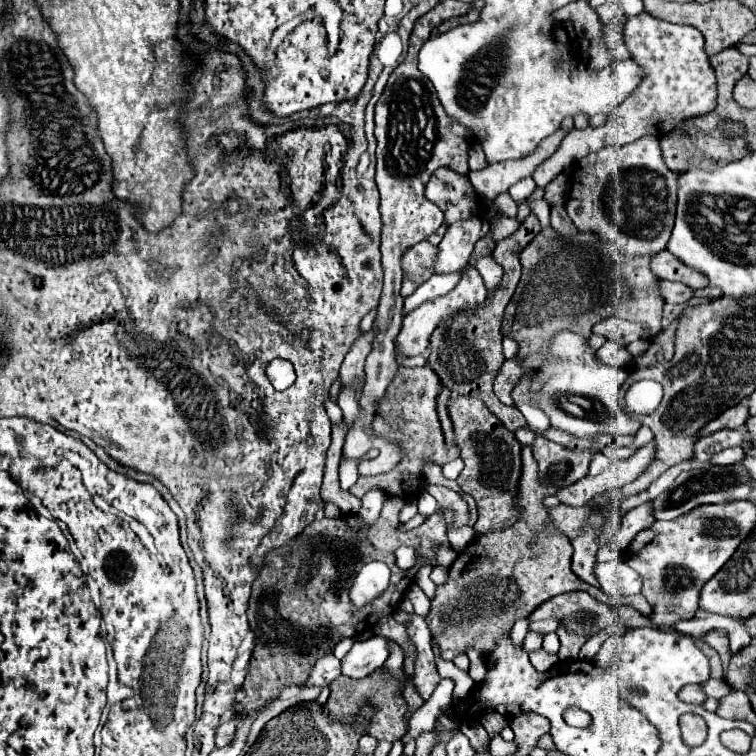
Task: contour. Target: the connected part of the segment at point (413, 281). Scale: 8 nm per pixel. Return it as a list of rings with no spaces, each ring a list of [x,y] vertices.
[[[421,241],[407,249],[401,257],[403,267],[403,287],[401,295],[409,297],[423,281],[431,277],[431,257],[435,255],[435,247],[429,241]]]

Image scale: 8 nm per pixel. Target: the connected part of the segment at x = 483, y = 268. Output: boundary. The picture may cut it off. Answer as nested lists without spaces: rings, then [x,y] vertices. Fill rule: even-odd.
[[[487,251],[485,255],[475,257],[473,265],[475,265],[475,269],[481,273],[481,277],[483,277],[483,281],[485,281],[485,287],[487,287],[487,293],[493,293],[493,291],[499,287],[499,281],[501,281],[501,277],[503,277],[503,269],[501,269],[501,265],[495,261],[493,251]]]

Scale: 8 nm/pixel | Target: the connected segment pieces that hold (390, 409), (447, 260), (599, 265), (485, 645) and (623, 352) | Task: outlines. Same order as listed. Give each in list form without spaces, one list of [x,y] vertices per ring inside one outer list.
[[[401,367],[399,369],[395,381],[387,387],[385,399],[379,403],[379,411],[371,429],[375,435],[389,439],[397,443],[399,447],[403,447],[405,455],[389,473],[373,475],[373,477],[359,477],[357,483],[349,489],[355,497],[361,499],[369,489],[381,487],[389,495],[405,497],[409,501],[411,497],[417,495],[417,491],[411,489],[411,485],[413,485],[413,479],[423,473],[423,461],[427,461],[427,457],[433,457],[431,461],[439,461],[439,465],[459,457],[459,447],[455,443],[451,445],[445,443],[445,435],[443,435],[439,415],[437,415],[439,391],[441,391],[441,381],[431,367],[415,367],[415,369]]]
[[[479,217],[449,225],[443,241],[437,247],[437,255],[433,257],[433,273],[445,275],[463,269],[473,253],[475,243],[487,233],[489,227],[485,225],[485,221],[479,221]]]
[[[545,227],[519,253],[519,261],[523,265],[521,281],[507,307],[525,309],[525,317],[515,317],[511,333],[519,343],[515,357],[523,369],[541,365],[539,349],[555,329],[575,329],[589,337],[595,323],[607,317],[621,317],[645,325],[645,341],[653,341],[663,331],[663,299],[657,295],[657,277],[649,269],[649,257],[623,257],[611,243],[595,235],[559,237],[551,227]]]
[[[523,447],[521,459],[523,469],[515,497],[519,509],[517,521],[511,527],[477,535],[451,563],[447,583],[435,589],[425,621],[445,661],[453,661],[469,647],[481,655],[489,655],[501,635],[511,633],[511,625],[527,619],[539,603],[567,591],[593,589],[593,585],[579,579],[571,569],[573,547],[569,539],[553,531],[543,533],[547,509],[541,499],[553,493],[547,493],[545,487],[539,485],[537,461],[531,455],[531,447]]]
[[[607,341],[601,349],[599,349],[599,357],[603,357],[603,361],[611,367],[627,367],[627,363],[631,361],[631,355],[627,351],[627,347],[621,347],[613,341]]]

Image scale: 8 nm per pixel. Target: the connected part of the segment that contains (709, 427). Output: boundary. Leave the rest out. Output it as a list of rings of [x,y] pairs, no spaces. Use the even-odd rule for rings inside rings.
[[[743,399],[739,405],[727,409],[717,419],[709,421],[707,425],[703,425],[697,435],[703,437],[703,435],[709,435],[709,433],[715,433],[715,431],[721,431],[721,429],[739,429],[739,427],[743,427],[745,419],[749,417],[747,409],[749,409],[749,399]]]

